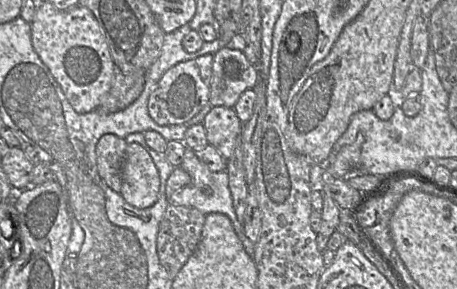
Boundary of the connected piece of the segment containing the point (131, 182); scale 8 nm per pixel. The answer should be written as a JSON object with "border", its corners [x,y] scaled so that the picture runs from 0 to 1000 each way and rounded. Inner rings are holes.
{"border":[[[300,495],[278,498],[263,675],[287,713],[317,723],[344,696],[348,651],[348,595],[328,533]]]}

